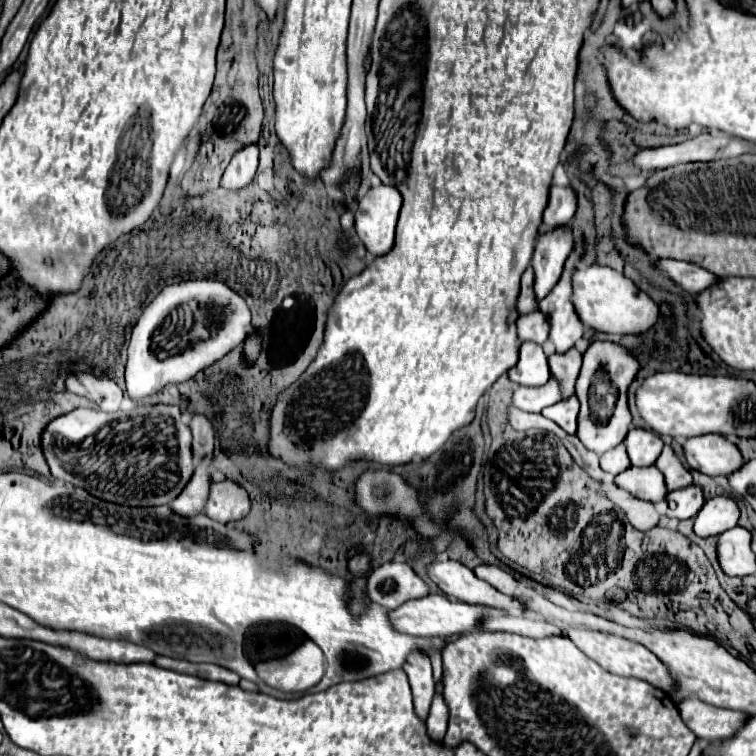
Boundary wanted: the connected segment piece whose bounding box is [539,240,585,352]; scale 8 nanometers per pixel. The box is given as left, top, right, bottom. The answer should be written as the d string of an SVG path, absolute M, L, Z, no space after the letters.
M577 240L573 256L565 262L563 274L559 278L559 284L539 302L539 308L543 314L551 318L551 334L549 340L553 342L557 352L567 352L575 346L575 342L583 336L583 322L579 320L579 314L575 312L573 300L571 300L571 276L575 272L577 260L583 258L583 242Z

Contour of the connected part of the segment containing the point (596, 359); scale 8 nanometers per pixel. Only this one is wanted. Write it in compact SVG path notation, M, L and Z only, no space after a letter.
M595 340L583 354L583 366L575 384L575 396L581 402L577 436L589 450L603 454L625 440L633 420L629 412L627 392L639 368L641 368L639 360L631 356L631 352L625 346L615 342Z

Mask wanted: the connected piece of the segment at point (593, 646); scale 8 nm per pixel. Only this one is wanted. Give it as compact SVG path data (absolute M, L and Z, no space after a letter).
M573 628L565 630L563 636L569 636L581 652L585 652L591 660L595 660L601 668L605 668L611 674L645 680L645 682L653 684L655 688L661 688L663 692L671 692L675 688L675 680L671 678L671 674L663 666L663 662L637 642L631 642L627 638L619 638L613 634L603 634L603 632L593 632L593 630L573 630Z

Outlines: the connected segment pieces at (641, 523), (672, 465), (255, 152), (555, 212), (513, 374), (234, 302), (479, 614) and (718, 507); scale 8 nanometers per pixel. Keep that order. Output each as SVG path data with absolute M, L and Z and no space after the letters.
M605 484L601 490L605 496L609 496L619 508L623 508L623 512L627 514L631 526L635 526L637 530L651 530L659 524L659 512L655 510L653 502L647 500L639 500L635 496L631 496L627 490L615 486L615 484Z
M665 446L661 456L657 458L655 466L663 472L665 480L667 480L667 488L669 490L677 490L677 488L685 488L693 482L689 468L681 462L681 458L673 452L671 446Z
M249 144L249 146L237 150L235 156L231 158L225 174L223 174L221 184L225 188L233 188L233 190L243 188L245 184L249 184L253 180L257 164L259 164L259 148L257 148L257 144Z
M551 186L549 204L543 214L543 226L541 232L547 230L547 226L561 226L569 224L577 210L577 194L571 186Z
M523 342L519 362L509 370L509 378L521 386L541 386L549 376L549 364L543 348L535 342Z
M201 278L165 286L143 310L129 340L125 370L131 398L145 398L171 382L185 382L237 348L251 330L247 300L223 280Z
M431 594L431 596L419 598L419 600L411 600L399 608L395 608L395 610L389 610L389 622L397 632L409 634L409 636L419 636L419 638L457 636L457 634L477 630L477 624L485 616L485 612L487 612L487 608L469 606L469 604L463 604L457 600L449 602L445 596Z
M715 496L703 504L699 514L695 516L695 534L701 538L719 536L725 530L737 526L741 512L733 498L729 496Z

